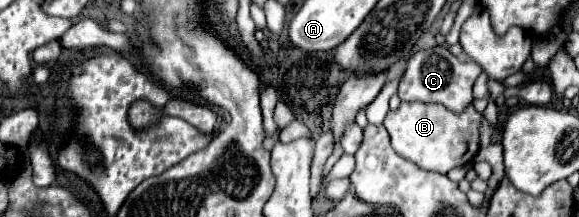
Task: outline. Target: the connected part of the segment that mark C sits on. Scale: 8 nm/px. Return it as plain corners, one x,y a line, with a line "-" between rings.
437,45
427,51
417,51
411,55
407,71
399,83
399,99
401,101
419,101
419,103
437,103
449,109
451,113
463,113
473,101
473,83
481,75
481,67
471,61
461,63
457,57
449,53
447,47

